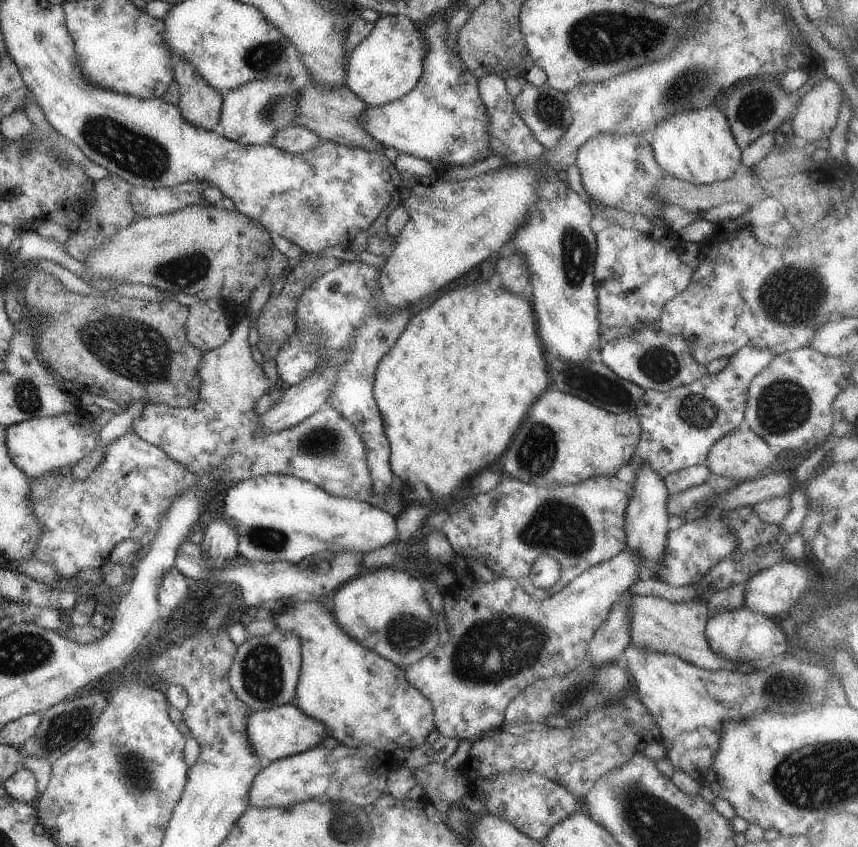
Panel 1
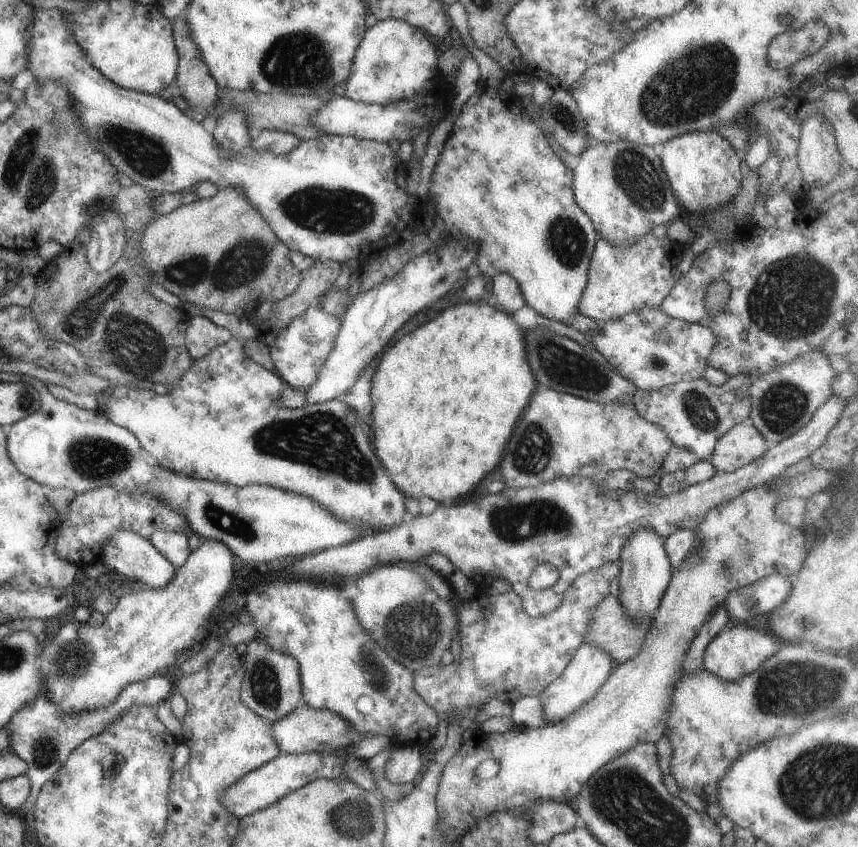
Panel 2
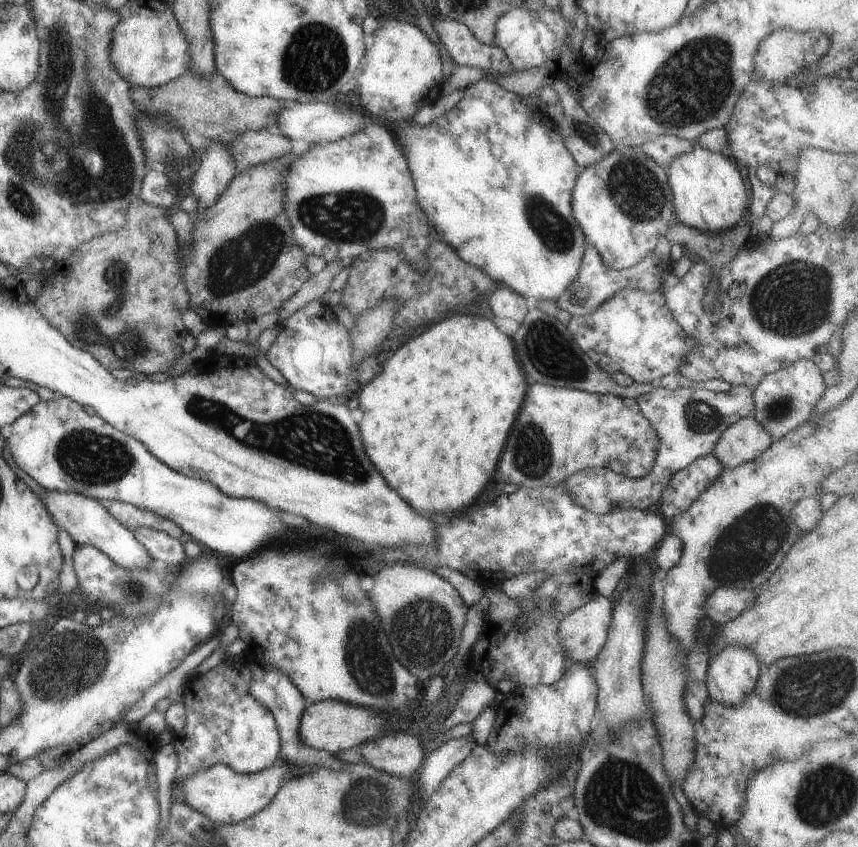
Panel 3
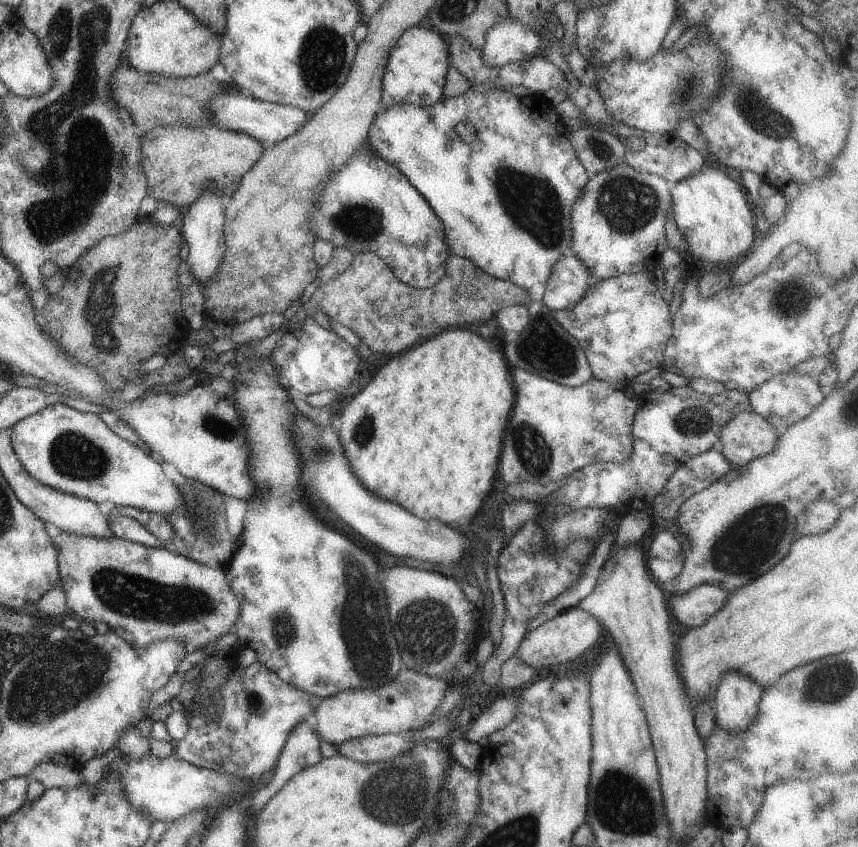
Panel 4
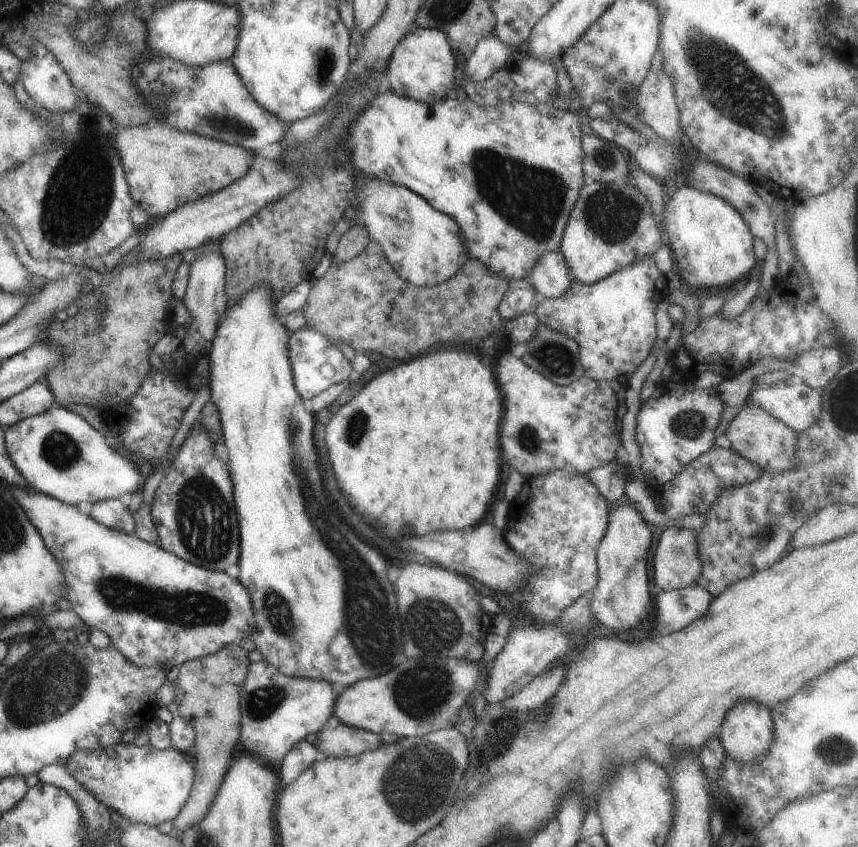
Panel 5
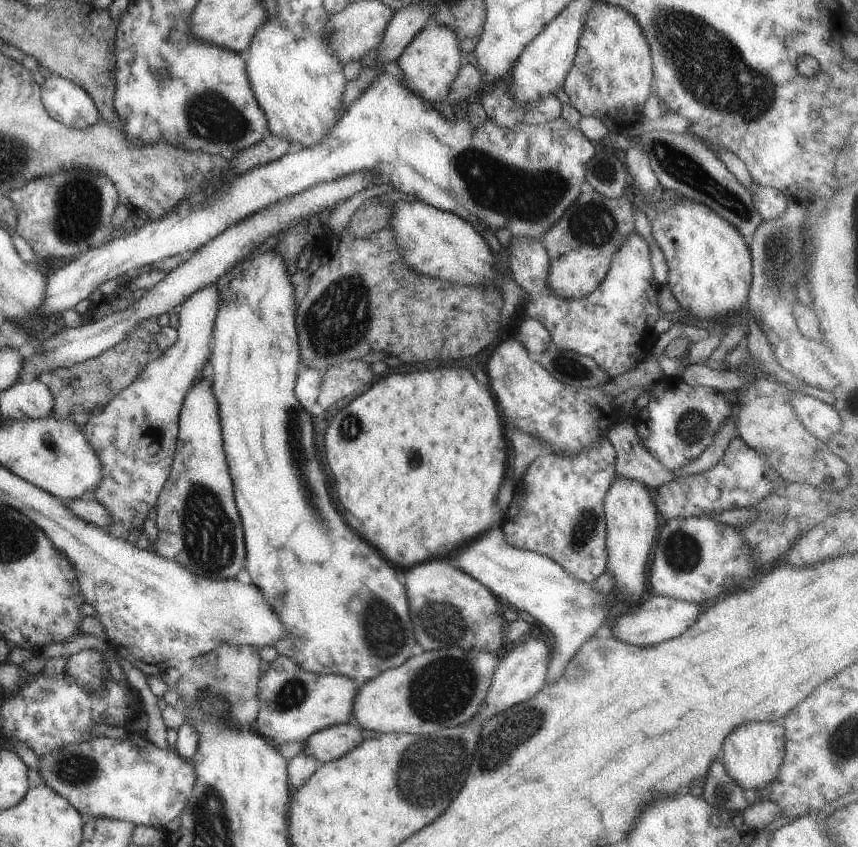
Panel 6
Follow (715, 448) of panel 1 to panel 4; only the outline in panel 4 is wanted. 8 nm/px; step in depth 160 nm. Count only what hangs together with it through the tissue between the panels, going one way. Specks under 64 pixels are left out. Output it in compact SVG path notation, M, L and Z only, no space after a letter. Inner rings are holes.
M747 409L721 427L716 448L733 468L737 468L771 452L778 436L778 432L763 417Z

